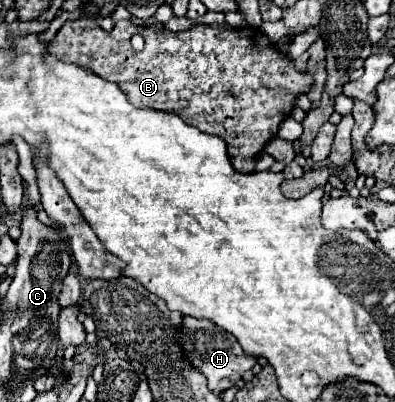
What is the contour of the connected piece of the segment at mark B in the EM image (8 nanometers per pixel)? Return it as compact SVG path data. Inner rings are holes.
M76 18L58 30L54 40L48 44L48 52L62 62L72 62L80 68L88 68L104 80L116 82L136 108L164 110L180 116L186 124L192 124L206 134L220 136L228 146L228 156L234 170L242 174L254 172L258 154L276 136L280 122L292 112L296 98L300 94L308 94L310 84L314 82L310 80L310 74L298 72L288 54L280 52L260 28L232 28L226 22L222 26L200 24L184 32L170 32L134 26L130 20L120 20L112 32L104 32L96 20ZM134 34L140 34L146 40L144 50L140 52L136 52L130 44Z

